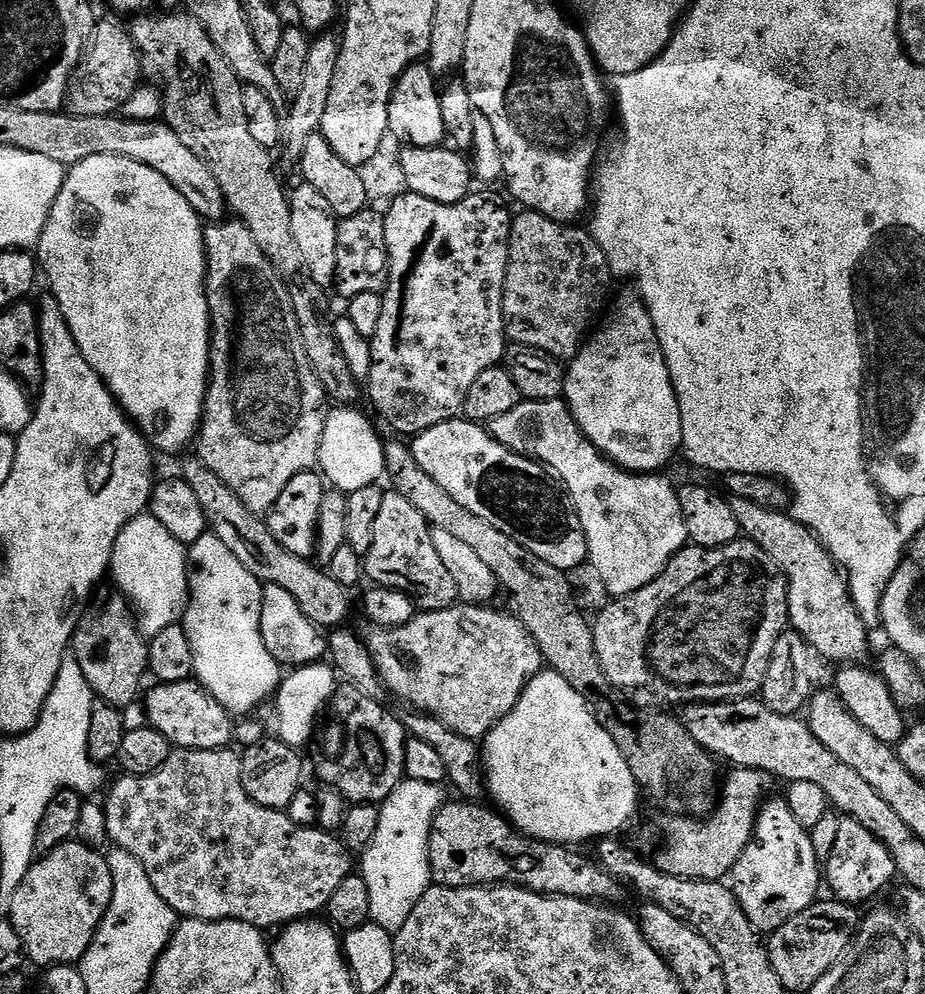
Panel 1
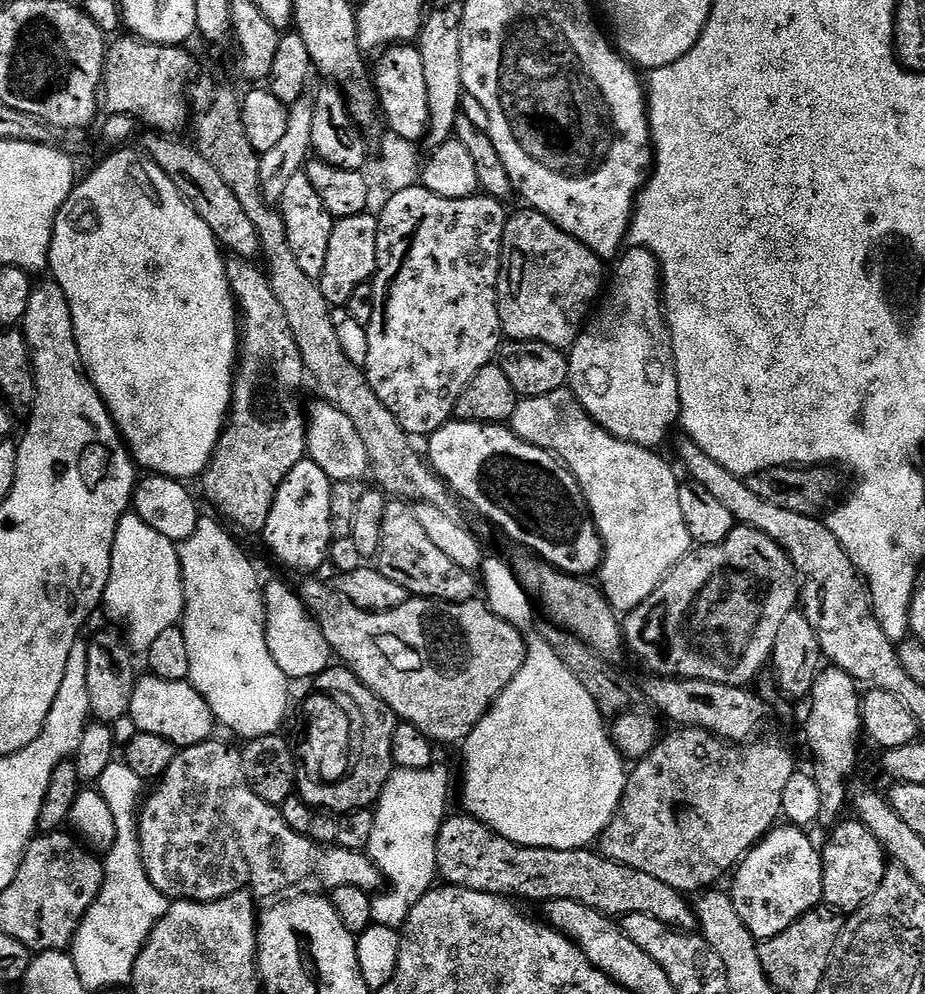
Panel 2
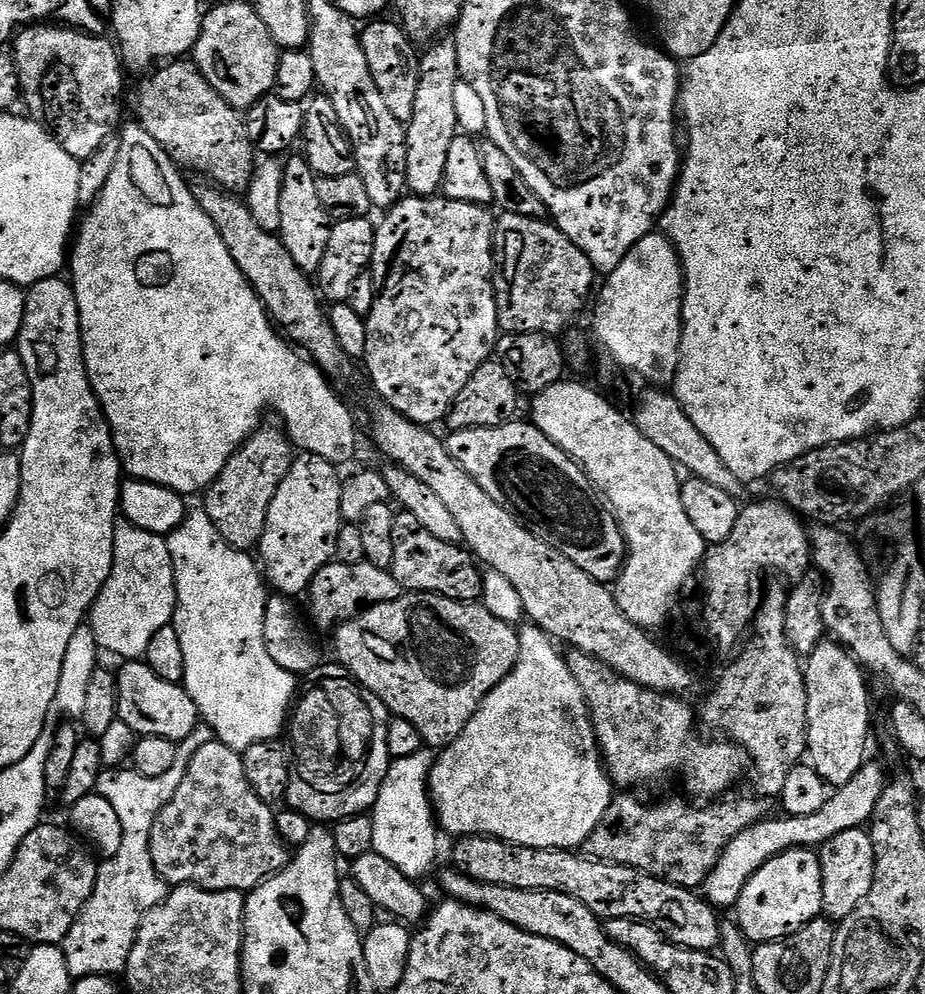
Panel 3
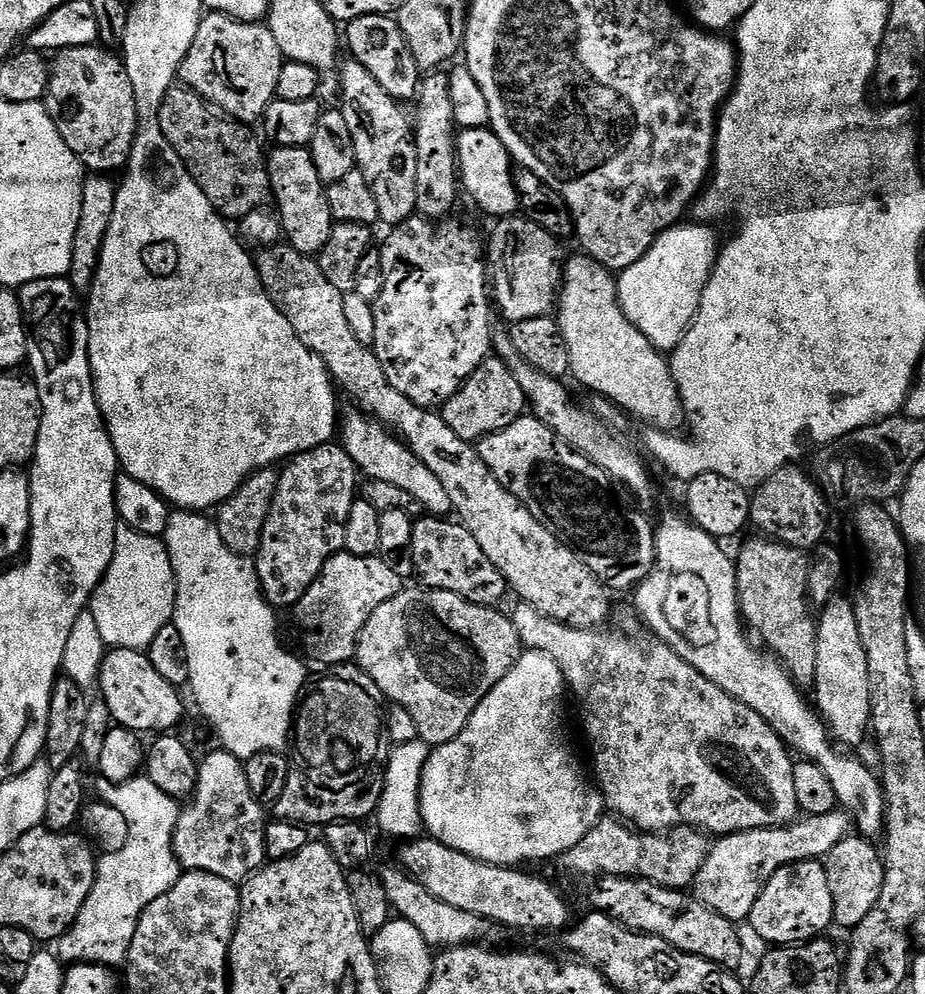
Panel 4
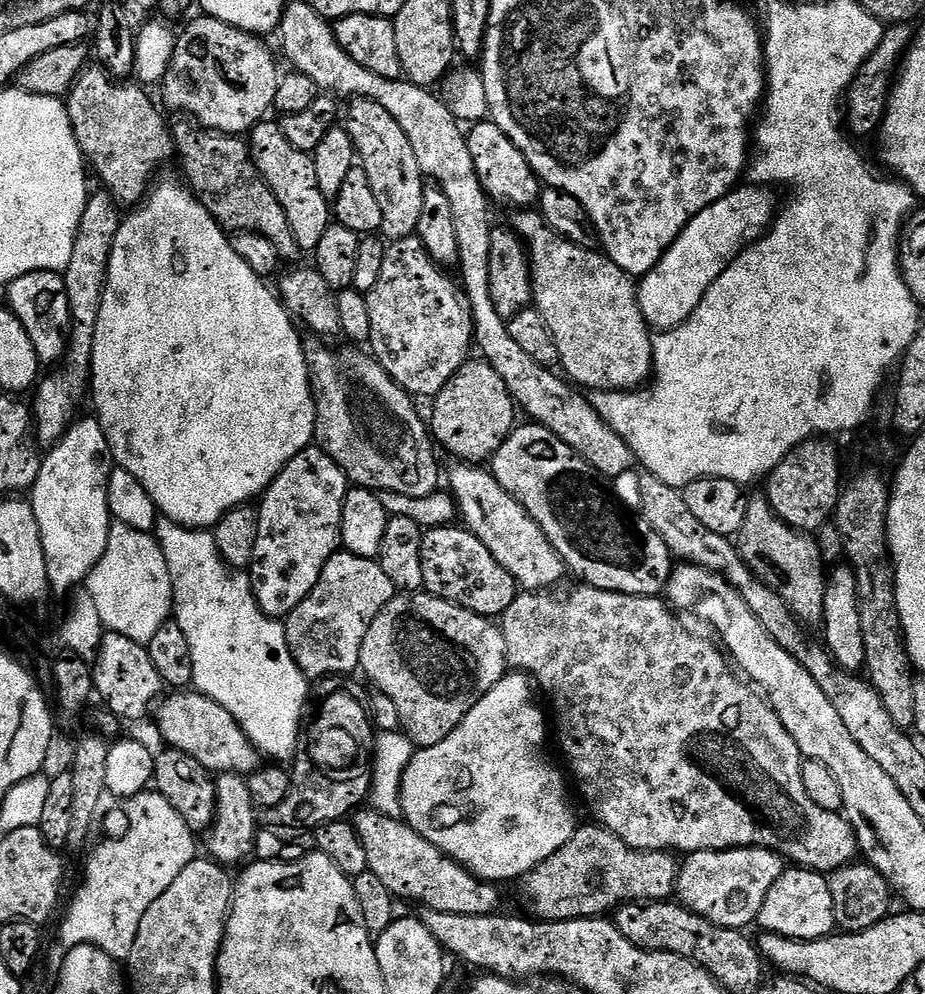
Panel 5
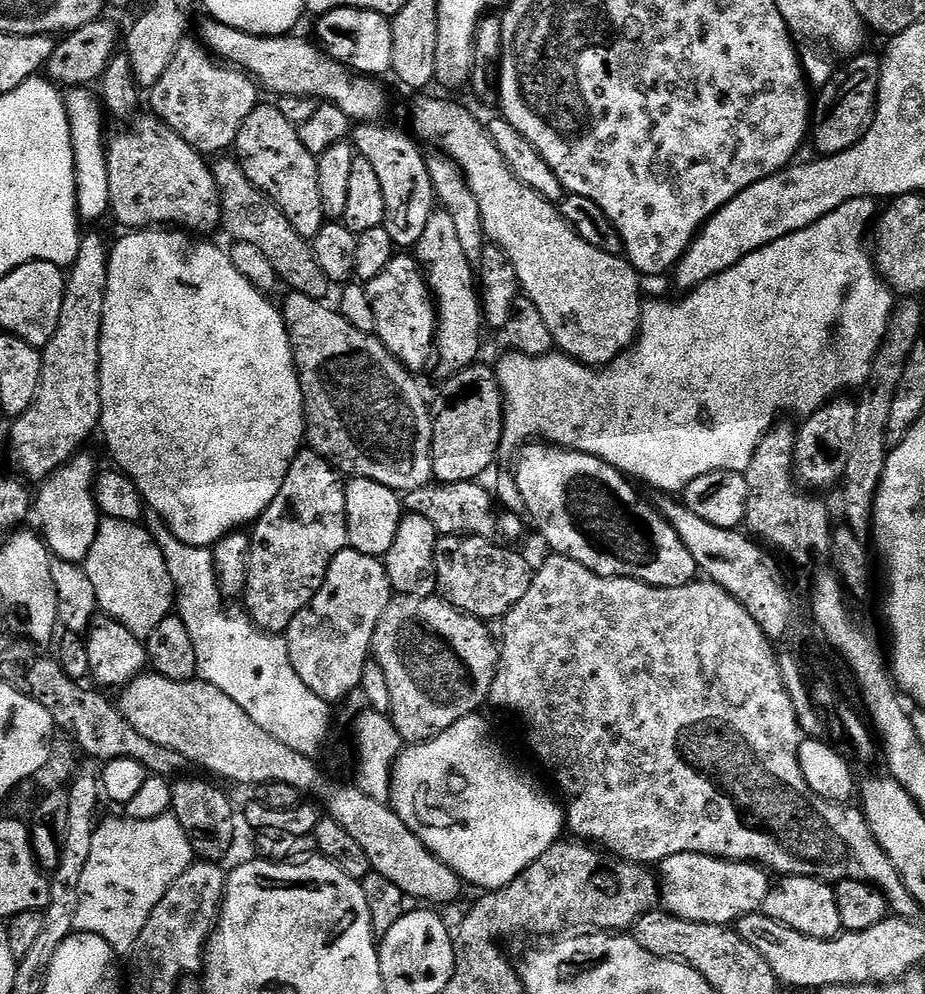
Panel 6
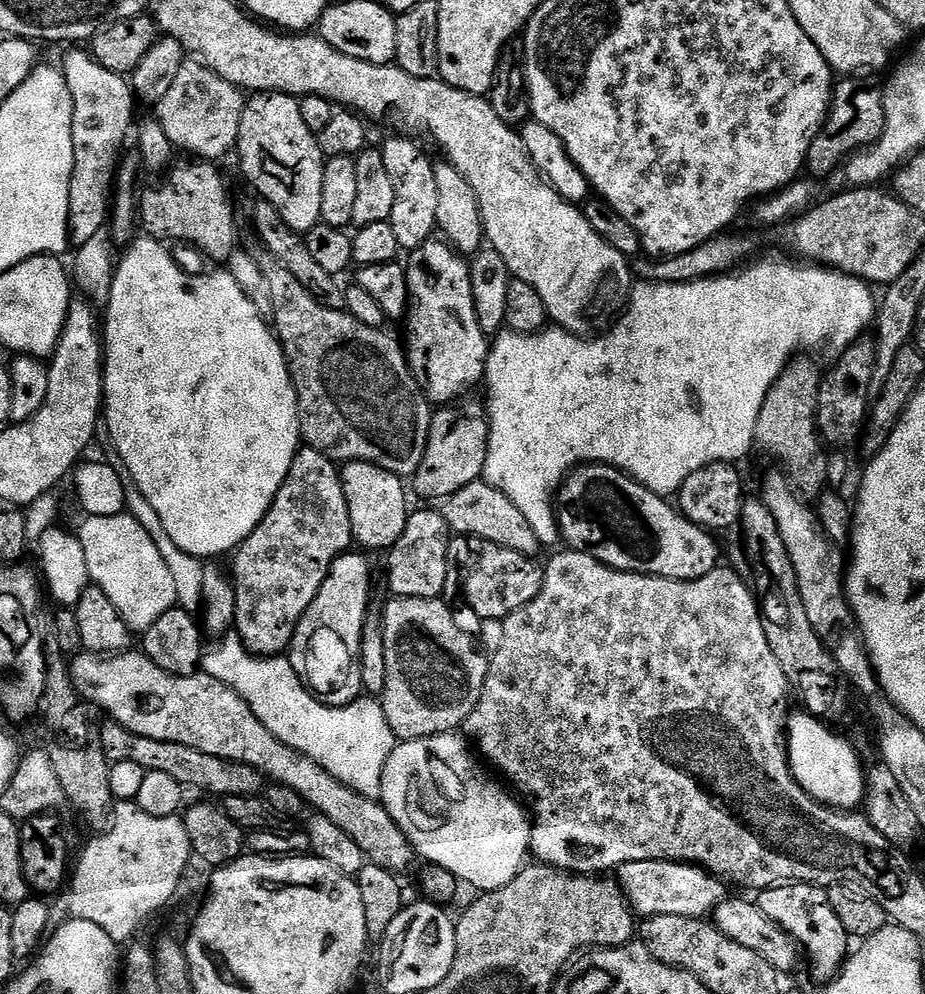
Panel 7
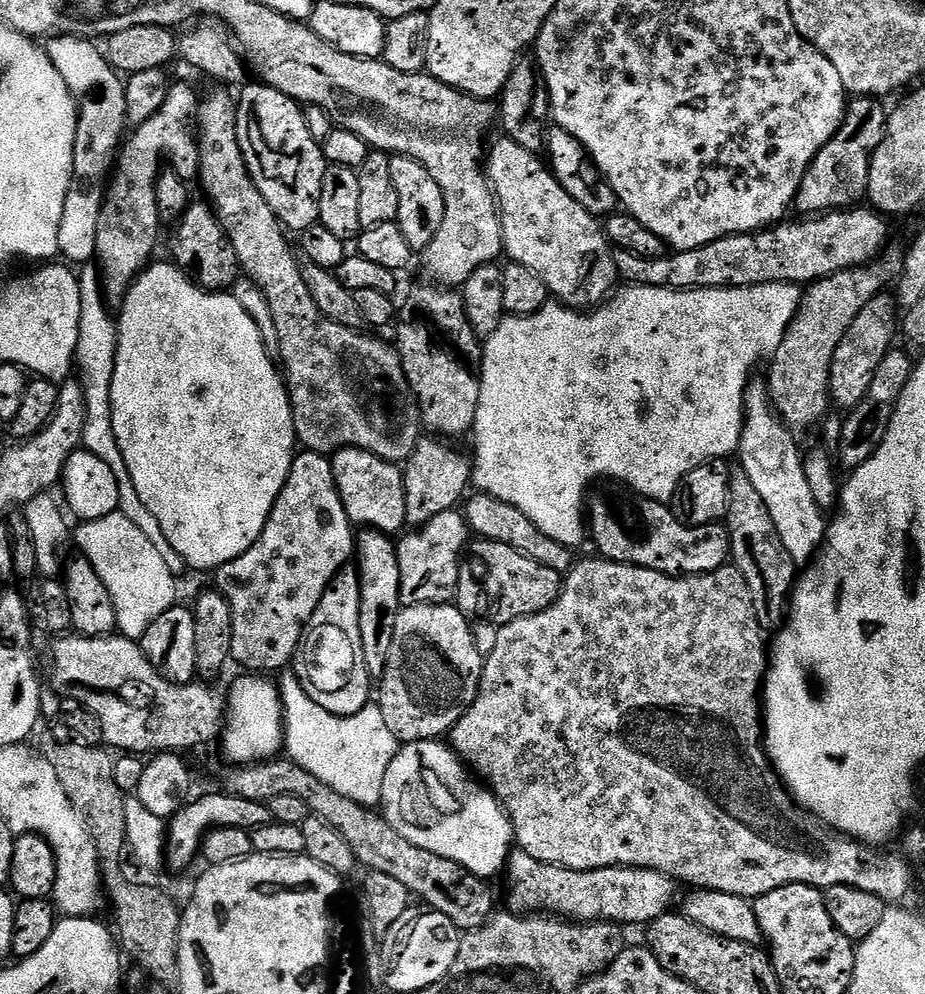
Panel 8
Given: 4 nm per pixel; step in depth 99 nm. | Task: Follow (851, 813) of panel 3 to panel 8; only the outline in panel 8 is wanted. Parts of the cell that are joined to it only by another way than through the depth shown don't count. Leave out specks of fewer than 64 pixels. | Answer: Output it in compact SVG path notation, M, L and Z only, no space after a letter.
M516 850L509 855L507 907L517 914L555 914L573 922L606 920L621 926L647 926L673 911L677 881L649 868L599 868L583 872L530 858Z

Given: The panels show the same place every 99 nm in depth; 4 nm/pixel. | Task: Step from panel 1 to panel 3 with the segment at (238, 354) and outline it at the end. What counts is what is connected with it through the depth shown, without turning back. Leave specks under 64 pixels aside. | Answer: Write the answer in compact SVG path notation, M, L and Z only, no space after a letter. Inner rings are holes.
M279 427L257 428L254 435L226 462L222 474L203 493L202 510L218 526L218 534L238 550L251 553L266 530L266 514L282 478L290 470L294 459L294 445ZM277 428L277 429L276 429Z

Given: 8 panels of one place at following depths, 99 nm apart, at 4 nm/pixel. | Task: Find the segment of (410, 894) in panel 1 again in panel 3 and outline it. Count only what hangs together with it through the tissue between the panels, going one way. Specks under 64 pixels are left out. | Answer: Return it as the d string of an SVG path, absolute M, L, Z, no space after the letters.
M428 750L392 760L376 804L370 810L374 822L372 851L382 854L382 858L387 858L393 866L398 866L402 874L414 881L426 875L436 860L438 821L428 791L428 776L432 772L433 763L433 753Z

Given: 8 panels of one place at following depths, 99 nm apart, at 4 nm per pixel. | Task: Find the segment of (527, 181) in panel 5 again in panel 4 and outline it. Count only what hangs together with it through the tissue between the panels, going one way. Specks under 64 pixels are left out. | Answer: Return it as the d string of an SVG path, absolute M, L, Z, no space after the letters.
M491 127L466 128L457 135L456 164L460 168L460 182L463 191L486 215L492 216L491 218L517 215L520 204L513 180L514 161L509 156L504 143L496 137L496 133L492 131Z

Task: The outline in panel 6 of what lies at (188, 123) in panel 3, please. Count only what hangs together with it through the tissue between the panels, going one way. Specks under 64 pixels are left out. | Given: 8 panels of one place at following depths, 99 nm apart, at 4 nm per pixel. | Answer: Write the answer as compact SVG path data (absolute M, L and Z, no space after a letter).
M220 158L212 164L212 173L214 174L214 182L218 186L218 194L222 202L222 228L232 235L231 239L235 242L250 242L250 246L257 247L262 250L262 254L266 254L266 258L274 265L274 270L280 275L281 281L293 292L301 292L315 300L324 300L327 297L328 288L330 289L330 281L326 278L326 274L322 274L322 266L318 266L318 258L314 258L314 250L312 249L312 241L302 238L302 234L298 234L298 230L294 230L294 226L290 226L290 218L286 218L286 214L279 208L273 200L271 200L263 190L258 186L254 186L254 182L250 182L250 178L246 178L246 174L242 170L239 159L224 160L228 158Z

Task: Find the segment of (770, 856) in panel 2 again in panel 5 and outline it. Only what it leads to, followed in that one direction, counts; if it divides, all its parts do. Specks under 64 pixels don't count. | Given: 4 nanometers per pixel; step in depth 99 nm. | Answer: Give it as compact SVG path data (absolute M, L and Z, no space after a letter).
M799 866L785 867L778 882L770 886L770 894L766 894L766 902L762 902L756 924L765 932L782 932L795 940L820 940L833 935L836 919L828 876Z

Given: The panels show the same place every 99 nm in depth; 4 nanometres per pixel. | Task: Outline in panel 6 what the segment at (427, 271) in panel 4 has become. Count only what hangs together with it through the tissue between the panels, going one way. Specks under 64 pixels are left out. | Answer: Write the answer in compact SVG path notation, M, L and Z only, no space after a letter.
M412 254L393 256L390 266L378 274L378 278L367 281L370 306L374 309L375 336L402 362L413 374L433 363L438 329L438 305L428 291L428 281L420 264Z

